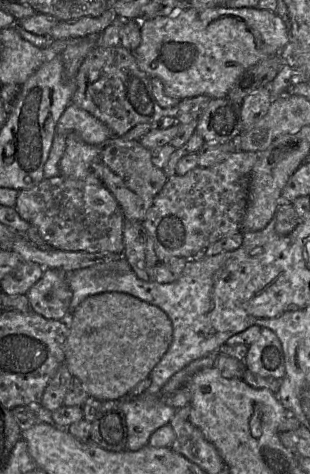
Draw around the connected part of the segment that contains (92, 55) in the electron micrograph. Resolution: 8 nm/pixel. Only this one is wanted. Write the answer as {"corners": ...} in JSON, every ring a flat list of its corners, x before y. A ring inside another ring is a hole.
{"corners":[[122,46,93,47,81,63,75,82,71,103,104,123,113,137,122,137,138,124,153,125,166,116,175,117,177,123,198,121,212,100,207,95,199,95,182,99,174,107,161,107,153,96,150,77,139,69,133,52]]}

